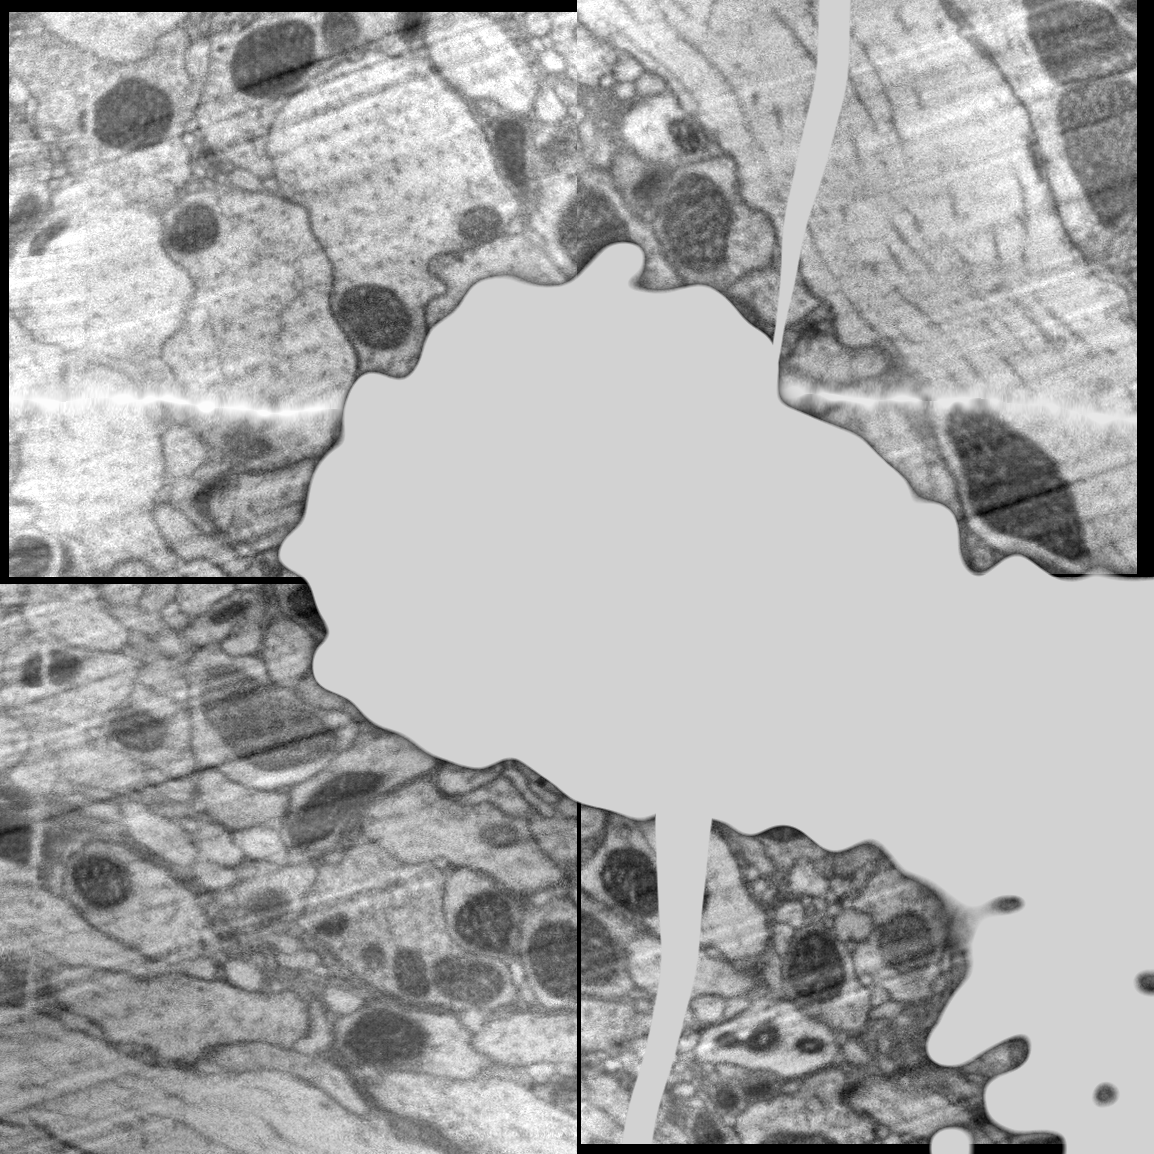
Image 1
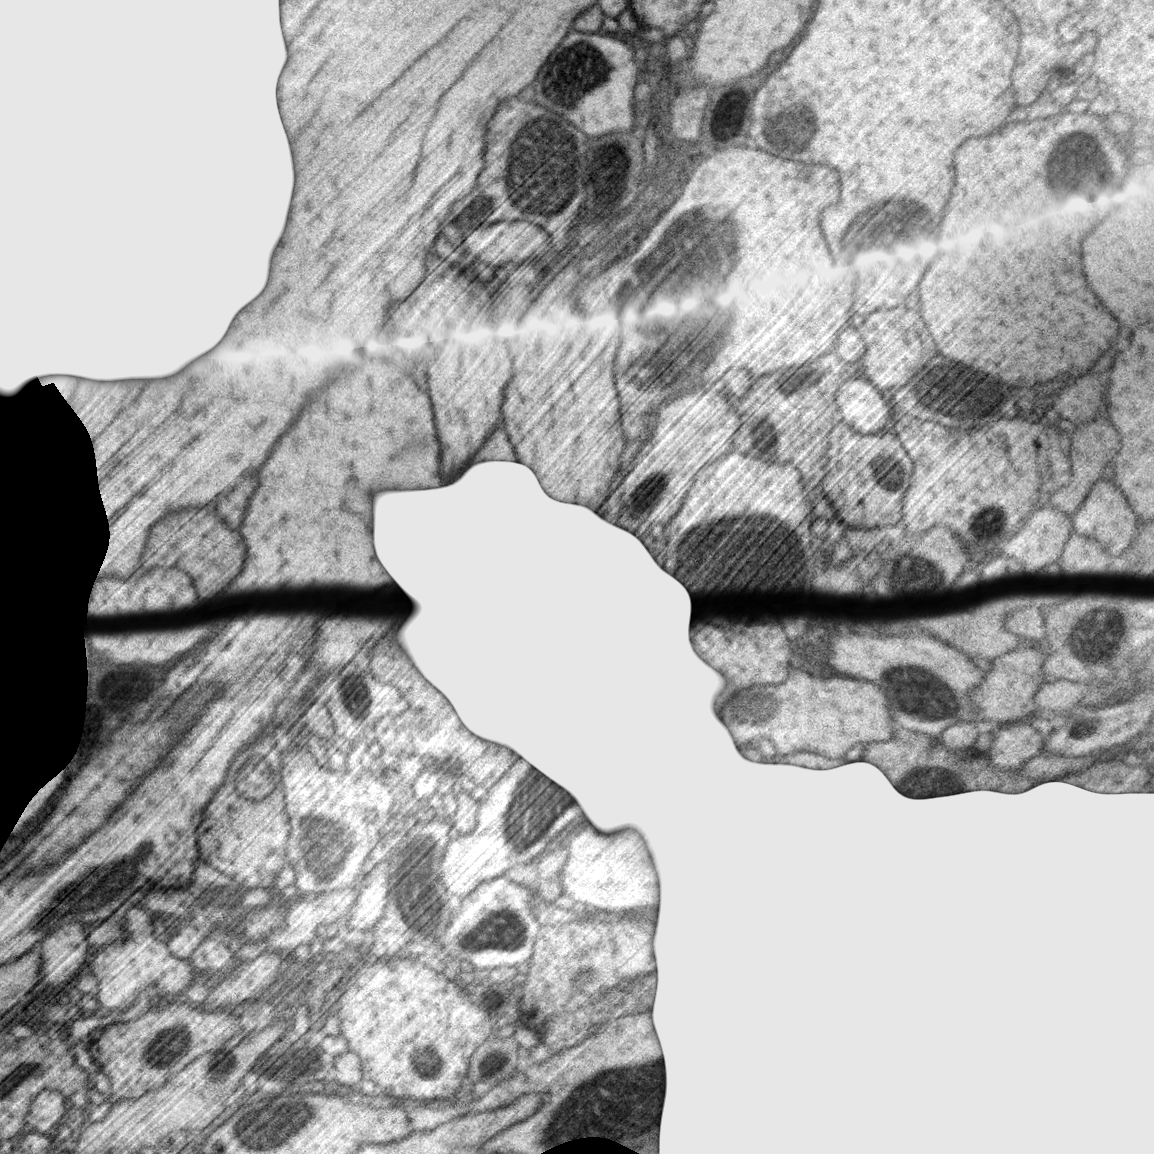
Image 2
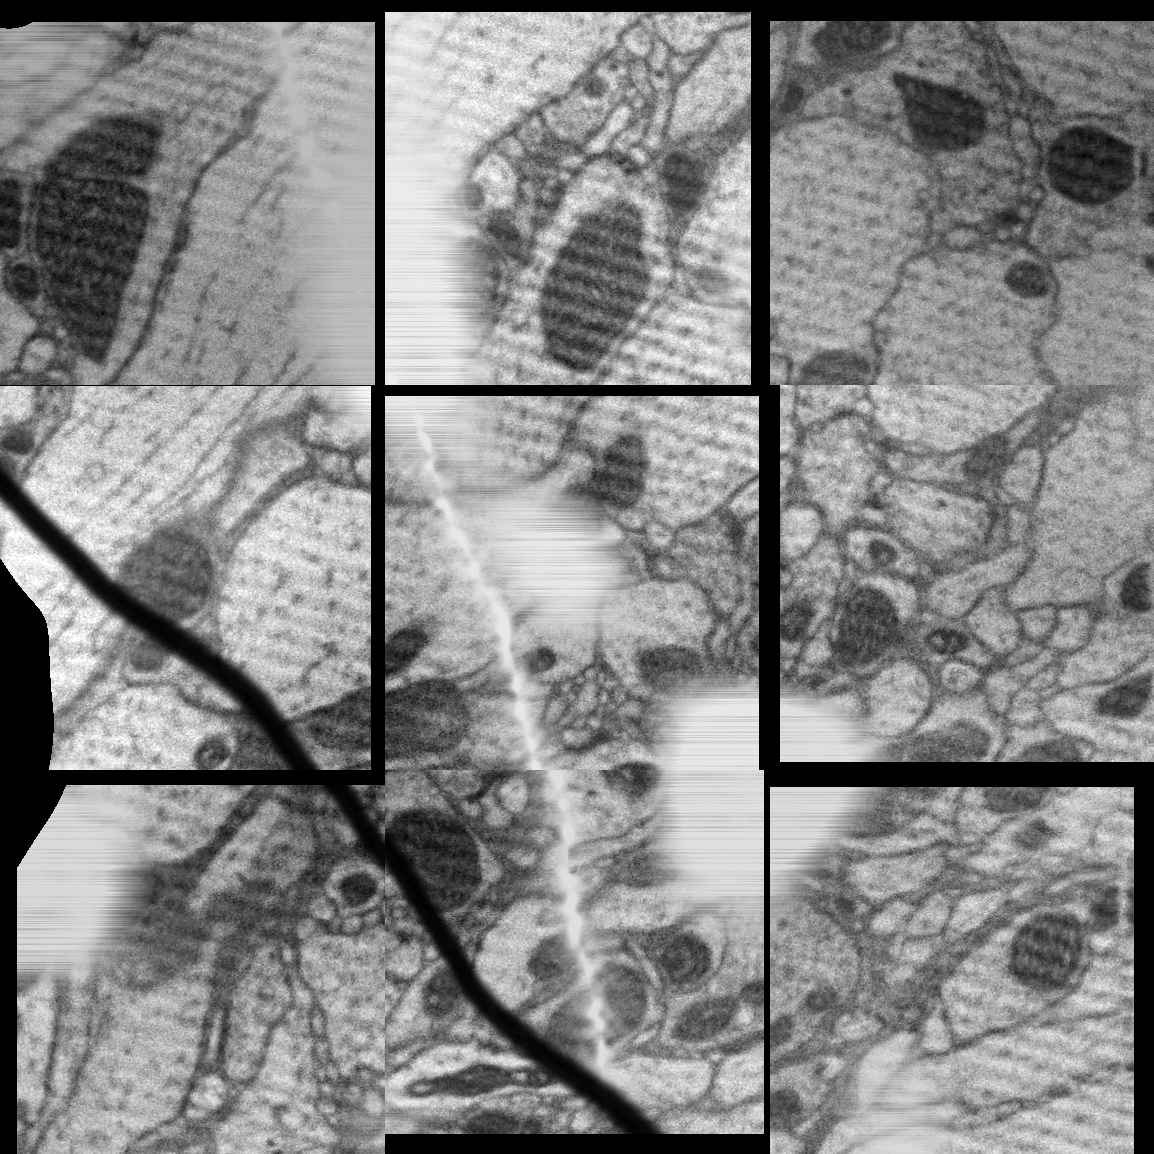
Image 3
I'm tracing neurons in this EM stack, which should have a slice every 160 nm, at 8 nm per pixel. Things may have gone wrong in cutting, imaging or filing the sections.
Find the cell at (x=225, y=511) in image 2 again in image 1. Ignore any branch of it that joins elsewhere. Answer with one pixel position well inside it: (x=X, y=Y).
(x=983, y=562)

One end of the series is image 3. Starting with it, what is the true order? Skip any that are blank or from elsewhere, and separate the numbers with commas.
3, 1, 2

